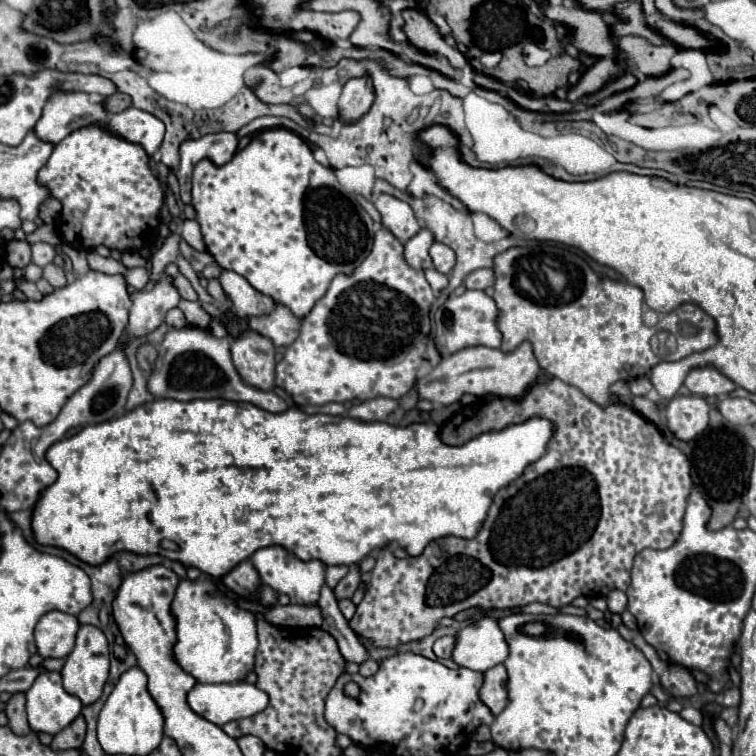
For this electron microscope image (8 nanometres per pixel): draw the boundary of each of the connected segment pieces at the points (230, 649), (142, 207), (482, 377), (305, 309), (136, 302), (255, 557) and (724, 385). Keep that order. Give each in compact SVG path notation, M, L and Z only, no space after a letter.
M183 579L173 599L173 615L177 619L175 659L201 683L237 683L255 667L257 651L257 615L241 609L227 597L215 581Z
M105 125L81 127L57 143L49 161L39 171L39 183L49 187L51 195L63 203L63 211L59 215L61 221L57 221L59 231L63 241L75 249L89 251L97 245L105 245L119 251L141 251L157 241L163 189L149 167L149 155L141 145L111 135Z
M523 341L515 351L505 353L491 347L465 347L445 357L429 375L419 379L419 397L433 403L451 405L461 399L463 393L477 397L521 397L537 379L539 363L533 355L529 341Z
M267 129L261 133L255 133L253 139L249 141L247 147L243 147L241 151L235 153L235 157L231 161L227 161L225 165L213 165L209 159L199 161L193 169L193 207L197 209L197 223L201 225L201 233L207 245L207 251L215 257L215 261L219 263L219 267L223 269L231 269L239 275L243 275L257 291L273 297L275 303L283 303L287 305L297 317L305 317L313 305L325 295L331 279L339 273L351 273L363 259L365 255L369 255L371 247L373 247L373 233L375 233L375 223L369 217L369 213L355 201L353 193L347 191L335 177L335 173L327 167L323 167L321 163L315 161L311 147L307 145L305 139L301 139L297 133L289 131L289 129Z
M161 275L151 291L137 291L133 295L133 307L129 311L127 335L145 335L165 321L165 313L181 301L173 277Z
M271 545L271 547L263 547L263 549L257 549L253 555L251 555L251 563L255 565L255 569L259 571L259 577L265 585L277 589L279 593L285 593L289 595L291 603L303 603L303 605L309 605L309 603L315 603L319 599L319 591L325 583L325 567L321 561L313 559L313 561L301 561L297 559L293 553L289 553L285 547L279 547L279 545Z
M715 367L691 369L685 379L685 387L691 393L703 395L703 397L721 397L737 389L737 385L731 379L727 379L723 373L719 373Z

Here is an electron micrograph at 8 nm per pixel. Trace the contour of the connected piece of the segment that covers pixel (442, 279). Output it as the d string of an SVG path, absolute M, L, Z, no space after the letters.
M427 269L427 271L425 271L425 275L427 275L427 281L429 281L429 285L433 287L435 295L437 295L437 293L441 293L441 291L449 285L449 277L447 277L445 273L439 273L437 269Z

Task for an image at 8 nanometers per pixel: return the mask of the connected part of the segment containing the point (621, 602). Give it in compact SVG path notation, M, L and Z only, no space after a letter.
M613 589L609 593L609 597L607 597L607 605L609 605L611 613L623 613L625 607L627 607L627 595L625 595L625 591Z

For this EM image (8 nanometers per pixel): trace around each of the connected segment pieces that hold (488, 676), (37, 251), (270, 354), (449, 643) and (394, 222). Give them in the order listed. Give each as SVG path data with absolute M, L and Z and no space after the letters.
M495 665L489 671L485 671L485 683L479 695L493 715L505 709L509 699L507 699L507 669L503 665Z
M35 243L35 245L31 245L31 251L33 251L33 263L35 265L39 265L39 267L45 267L47 263L51 263L53 261L53 257L55 257L55 247L51 247L49 243Z
M247 329L231 345L231 357L241 377L263 391L275 385L275 347L261 333Z
M449 635L449 637L441 637L435 641L433 645L433 651L439 659L445 659L445 657L451 657L451 651L453 651L453 645L455 645L455 637Z
M379 195L373 203L381 213L383 227L387 227L401 243L409 241L421 229L413 215L413 209L405 201L393 195Z

